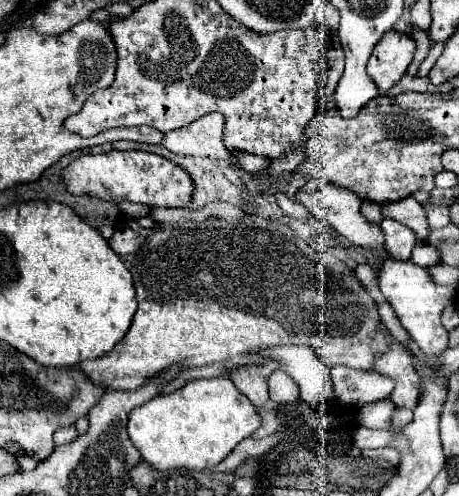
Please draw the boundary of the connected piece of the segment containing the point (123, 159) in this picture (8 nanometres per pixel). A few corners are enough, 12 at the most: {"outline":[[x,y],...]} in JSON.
{"outline":[[136,150],[86,154],[64,170],[68,192],[188,208],[178,164]]}

